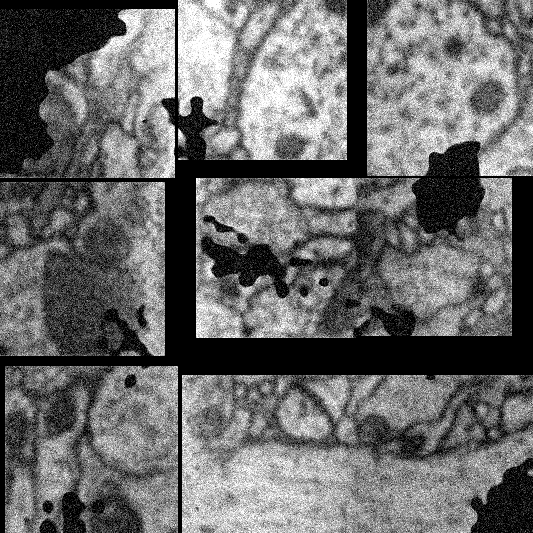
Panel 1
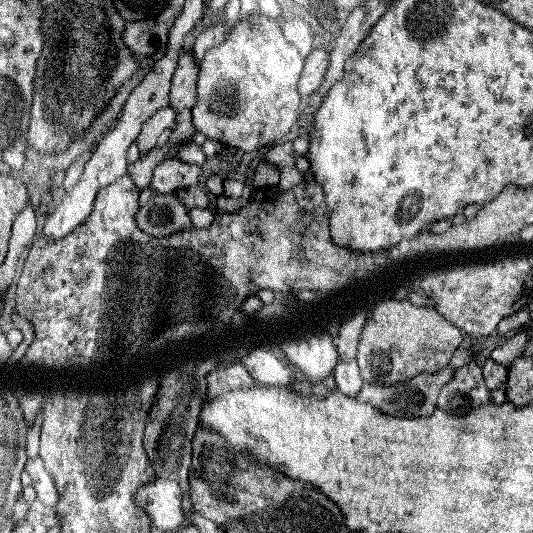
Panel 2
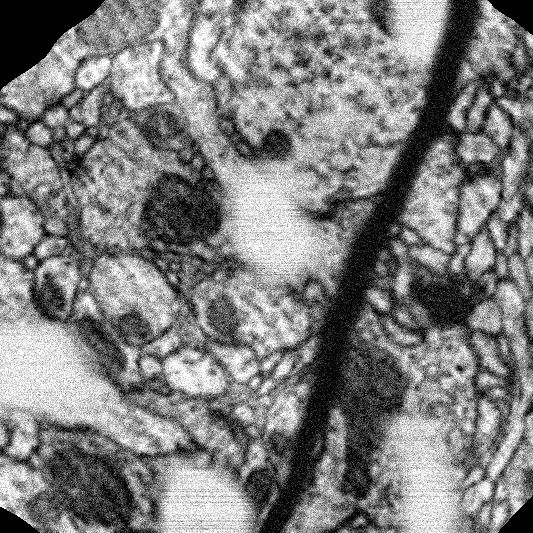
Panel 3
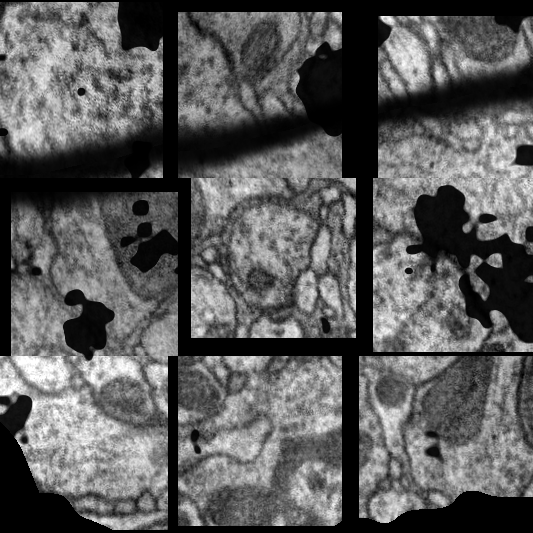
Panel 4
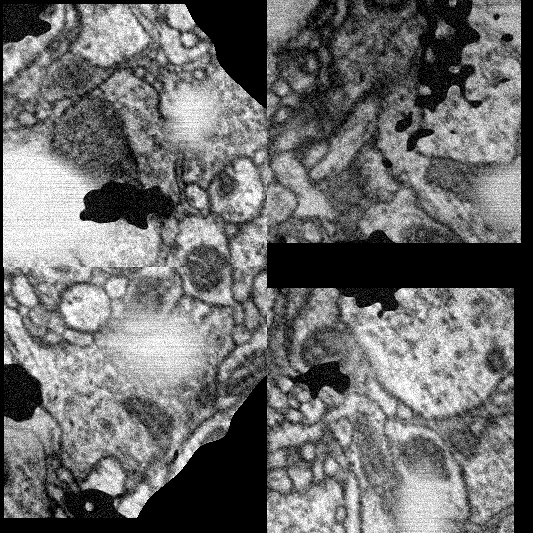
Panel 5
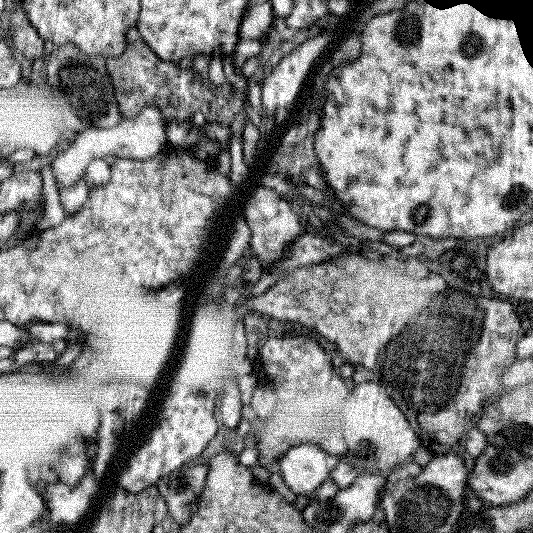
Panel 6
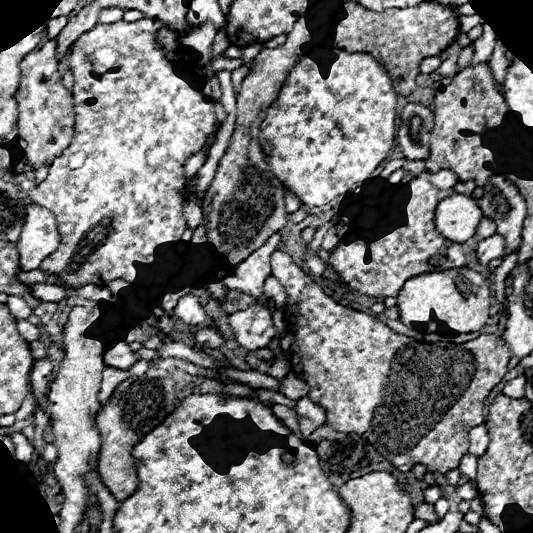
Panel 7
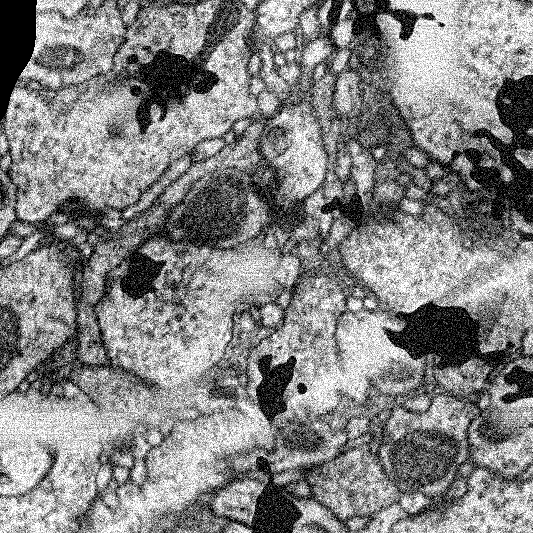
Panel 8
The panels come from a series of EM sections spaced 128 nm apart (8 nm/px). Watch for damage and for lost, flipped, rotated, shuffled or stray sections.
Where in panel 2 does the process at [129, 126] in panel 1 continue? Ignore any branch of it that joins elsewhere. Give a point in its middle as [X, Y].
[214, 36]

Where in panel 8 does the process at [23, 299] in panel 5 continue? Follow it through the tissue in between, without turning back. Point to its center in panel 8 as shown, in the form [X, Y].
[272, 315]

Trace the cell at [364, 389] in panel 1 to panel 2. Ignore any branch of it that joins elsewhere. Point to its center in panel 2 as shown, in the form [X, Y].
[347, 346]

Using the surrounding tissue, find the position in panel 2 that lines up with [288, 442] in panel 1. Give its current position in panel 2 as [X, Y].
[288, 366]

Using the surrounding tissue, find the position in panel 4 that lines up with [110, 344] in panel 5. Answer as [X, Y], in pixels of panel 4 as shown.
[255, 400]

